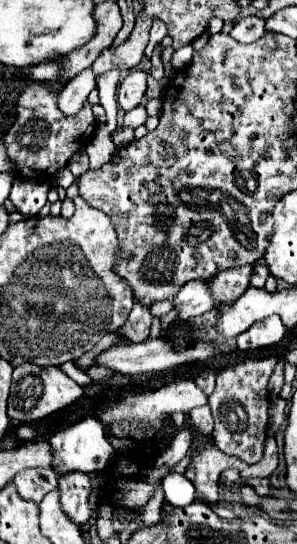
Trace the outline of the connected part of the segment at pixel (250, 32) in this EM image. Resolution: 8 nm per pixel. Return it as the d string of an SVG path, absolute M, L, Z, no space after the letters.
M245 16L239 18L233 24L231 30L231 38L237 42L255 42L257 38L261 38L265 34L265 20L261 20L259 16Z

